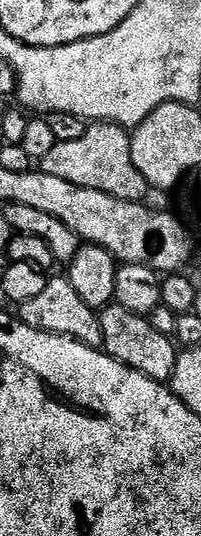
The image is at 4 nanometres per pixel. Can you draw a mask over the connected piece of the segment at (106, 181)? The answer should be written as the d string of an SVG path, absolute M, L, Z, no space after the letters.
M111 121L90 124L81 138L71 139L71 143L59 141L55 147L51 147L51 151L47 151L47 155L40 158L40 172L55 175L55 179L67 179L67 183L75 183L75 187L91 187L124 201L144 202L145 196L151 193L151 186L146 183L139 167L135 167L135 159L131 157L130 136L130 130L126 126L114 125Z

